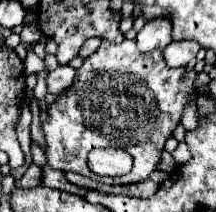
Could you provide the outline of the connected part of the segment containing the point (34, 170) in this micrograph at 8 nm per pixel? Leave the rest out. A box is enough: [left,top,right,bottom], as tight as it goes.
[16,163,42,187]

